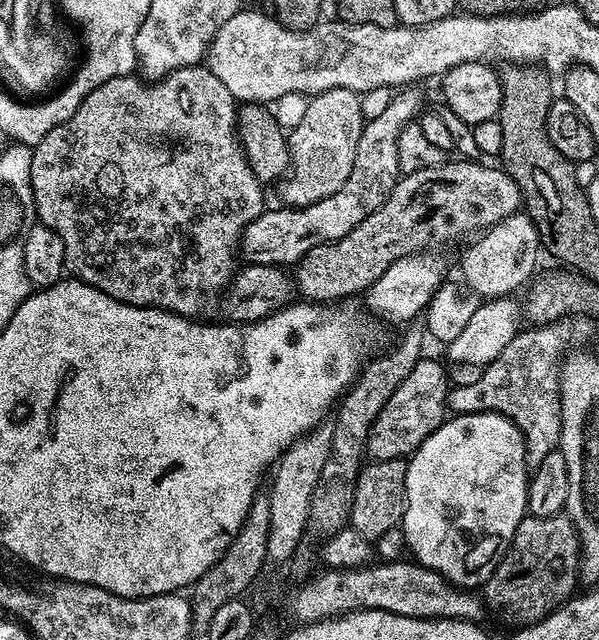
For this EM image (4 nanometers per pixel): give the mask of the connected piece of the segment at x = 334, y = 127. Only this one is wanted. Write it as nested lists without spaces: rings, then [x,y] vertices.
[[[349,88],[319,92],[307,101],[308,109],[300,116],[300,125],[290,132],[292,166],[287,203],[293,208],[305,208],[322,198],[330,198],[342,190],[342,182],[354,170],[354,150],[366,123],[361,97]]]

